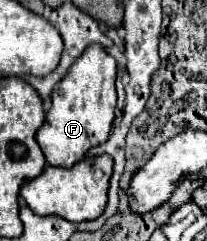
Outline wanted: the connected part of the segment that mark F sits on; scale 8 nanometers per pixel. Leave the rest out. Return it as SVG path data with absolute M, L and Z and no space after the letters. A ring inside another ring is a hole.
M92 44L56 84L52 92L52 106L36 134L36 142L40 144L50 166L70 168L82 160L92 146L108 140L116 108L116 72L118 64L108 50L102 44Z

